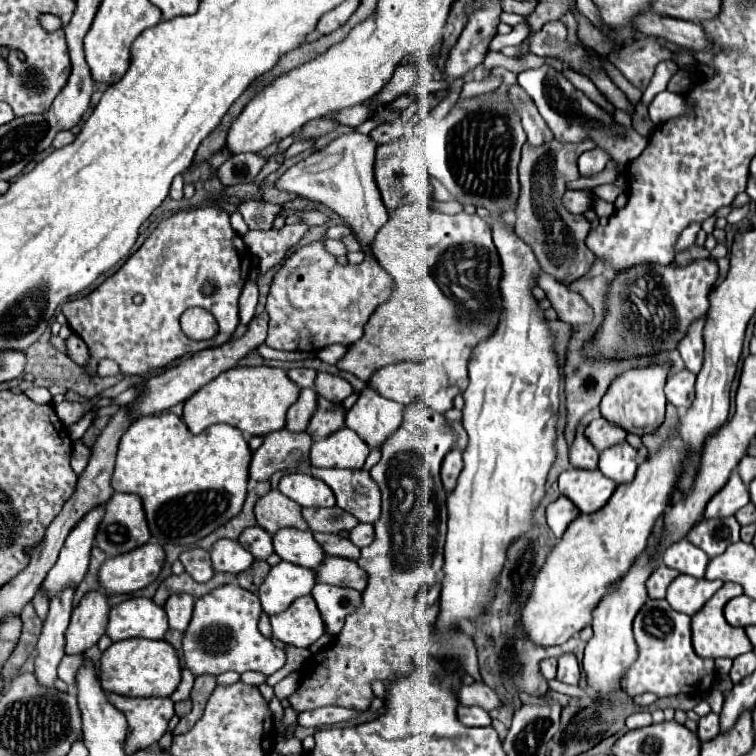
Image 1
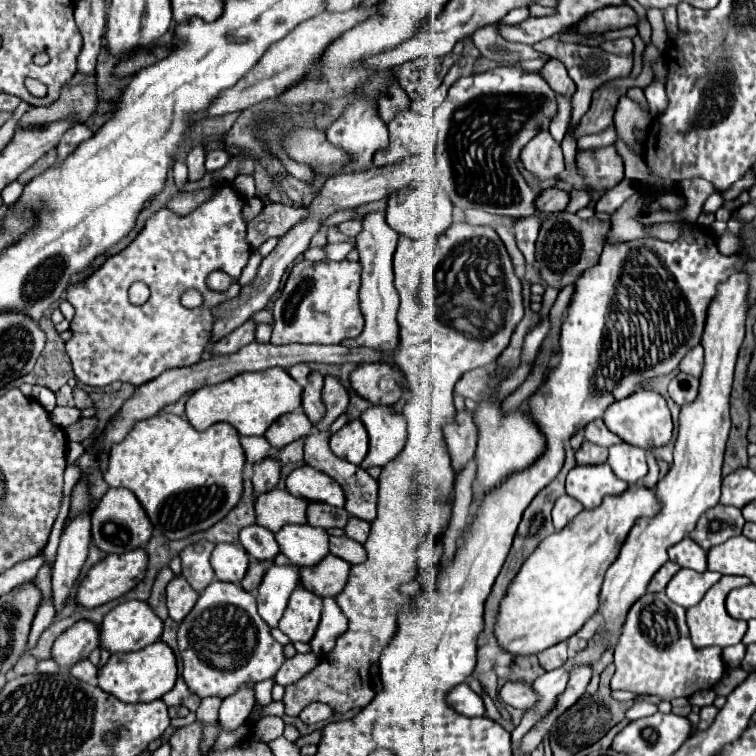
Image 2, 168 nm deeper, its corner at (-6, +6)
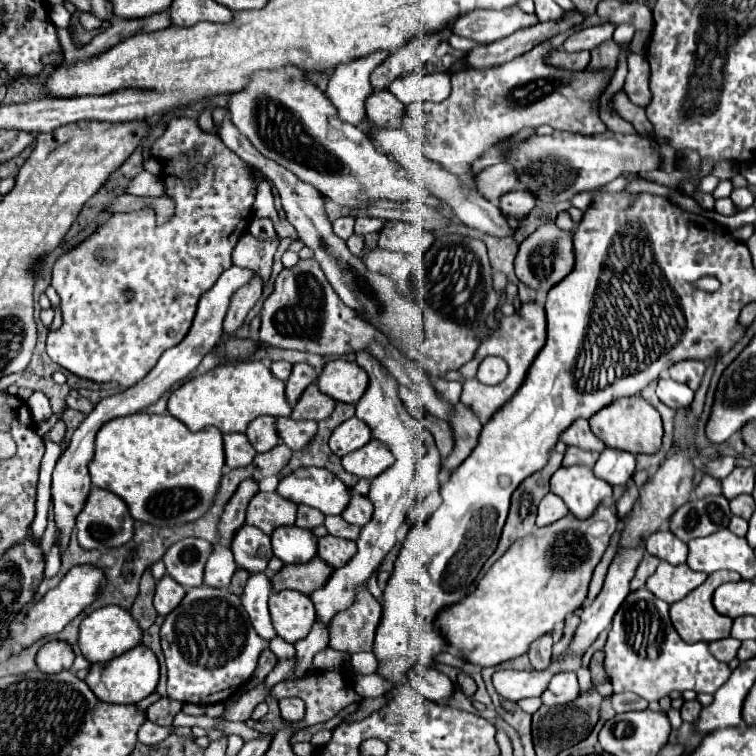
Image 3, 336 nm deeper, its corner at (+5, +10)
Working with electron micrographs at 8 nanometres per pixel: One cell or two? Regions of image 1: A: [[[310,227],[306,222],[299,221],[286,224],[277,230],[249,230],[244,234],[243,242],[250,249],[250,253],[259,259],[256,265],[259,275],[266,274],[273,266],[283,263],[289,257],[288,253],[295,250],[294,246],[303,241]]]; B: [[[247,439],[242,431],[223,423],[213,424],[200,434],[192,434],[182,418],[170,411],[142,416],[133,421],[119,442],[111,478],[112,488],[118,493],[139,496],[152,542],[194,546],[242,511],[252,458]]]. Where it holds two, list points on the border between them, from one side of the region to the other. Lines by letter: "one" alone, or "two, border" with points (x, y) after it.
A: one
B: one

